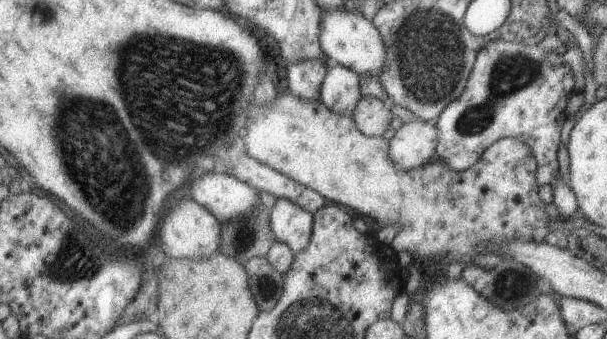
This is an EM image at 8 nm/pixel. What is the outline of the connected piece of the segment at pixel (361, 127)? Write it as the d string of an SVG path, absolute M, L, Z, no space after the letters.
M360 96L351 118L360 133L367 136L381 136L389 128L393 116L381 100Z

